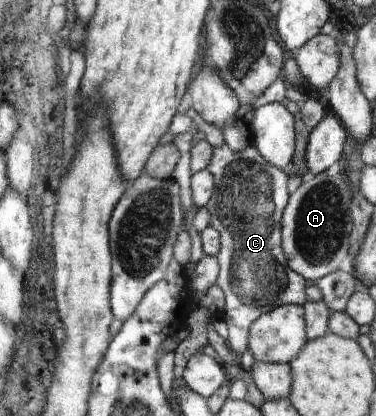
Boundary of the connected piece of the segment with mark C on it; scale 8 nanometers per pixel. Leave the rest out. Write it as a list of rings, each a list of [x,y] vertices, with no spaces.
[[[225,142],[220,146],[212,146],[212,159],[207,169],[214,177],[214,188],[213,196],[205,208],[210,214],[209,225],[219,232],[221,240],[221,249],[216,257],[219,264],[216,284],[225,296],[222,319],[229,331],[227,345],[238,358],[249,347],[250,329],[264,313],[269,313],[272,309],[285,304],[303,307],[311,303],[306,295],[306,287],[310,287],[310,281],[293,271],[283,249],[282,220],[285,209],[294,196],[294,193],[288,193],[288,181],[290,181],[288,174],[277,166],[270,165],[270,162],[258,153],[257,146],[251,144],[243,151],[236,152],[228,148]]]

